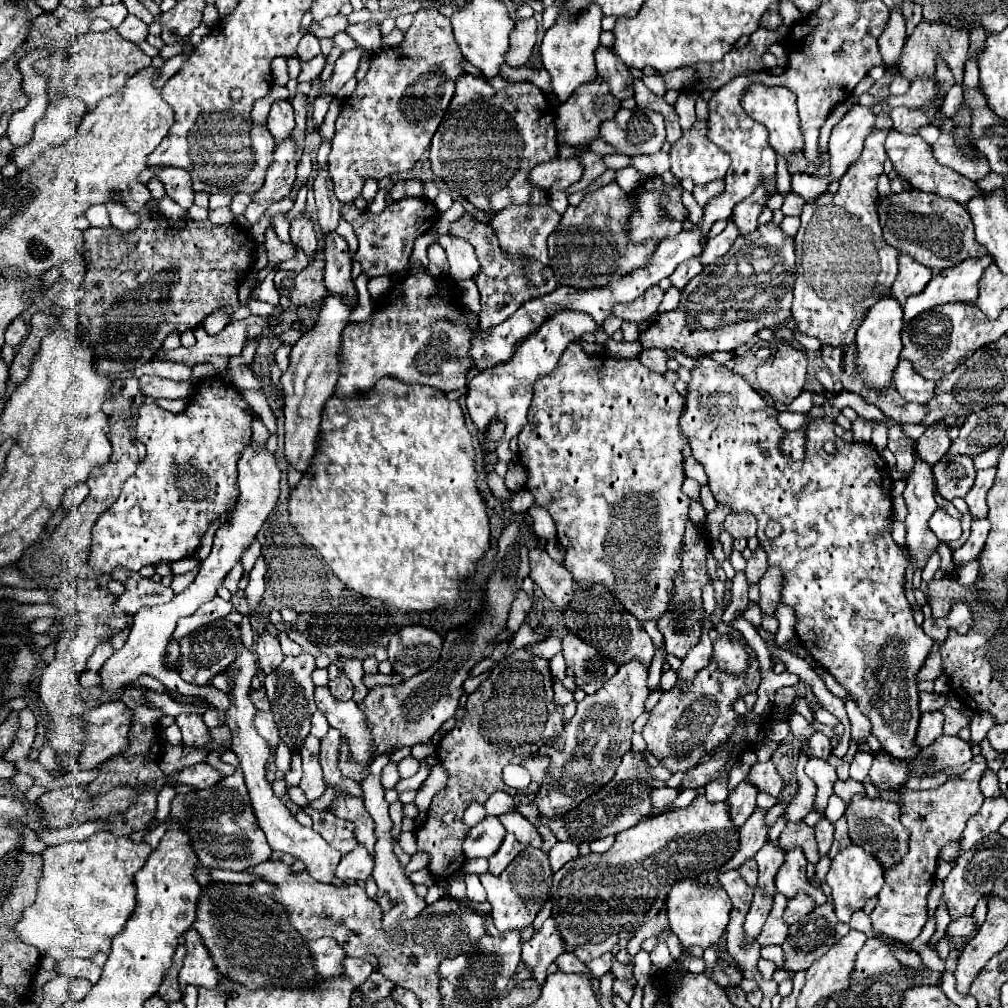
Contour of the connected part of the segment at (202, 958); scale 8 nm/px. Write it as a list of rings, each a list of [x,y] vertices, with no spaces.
[[[189,928],[183,938],[185,938],[187,956],[185,956],[183,968],[179,972],[181,990],[187,984],[203,986],[203,988],[213,990],[217,986],[217,982],[219,982],[219,972],[215,970],[215,962],[211,962],[209,950],[201,944],[199,932],[195,928]]]

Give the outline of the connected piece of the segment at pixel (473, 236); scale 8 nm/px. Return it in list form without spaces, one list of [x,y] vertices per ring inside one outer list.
[[[465,214],[457,222],[453,222],[449,228],[449,234],[467,240],[475,248],[477,258],[481,262],[481,270],[475,276],[475,284],[477,284],[479,294],[481,294],[481,312],[479,312],[479,330],[481,332],[487,332],[489,328],[507,320],[523,302],[527,302],[531,298],[545,296],[547,292],[555,290],[557,282],[555,282],[555,276],[553,276],[549,266],[543,266],[539,262],[529,262],[525,258],[517,258],[515,262],[511,262],[501,252],[493,228],[475,220],[471,214]]]

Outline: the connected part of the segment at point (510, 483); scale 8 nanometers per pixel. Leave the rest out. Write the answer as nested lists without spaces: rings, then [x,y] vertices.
[[[517,460],[511,462],[511,464],[509,464],[509,470],[507,470],[507,474],[505,474],[505,484],[507,484],[507,488],[509,488],[511,492],[519,492],[519,490],[523,490],[525,480],[527,480],[525,468],[523,468]]]

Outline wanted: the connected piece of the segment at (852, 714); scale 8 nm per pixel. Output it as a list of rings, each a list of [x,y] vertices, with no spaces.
[[[843,700],[845,702],[845,710],[847,710],[847,716],[849,716],[849,722],[851,722],[851,736],[853,740],[859,744],[859,742],[865,742],[871,734],[871,722],[861,714],[861,710],[857,708],[857,704],[853,700]]]

